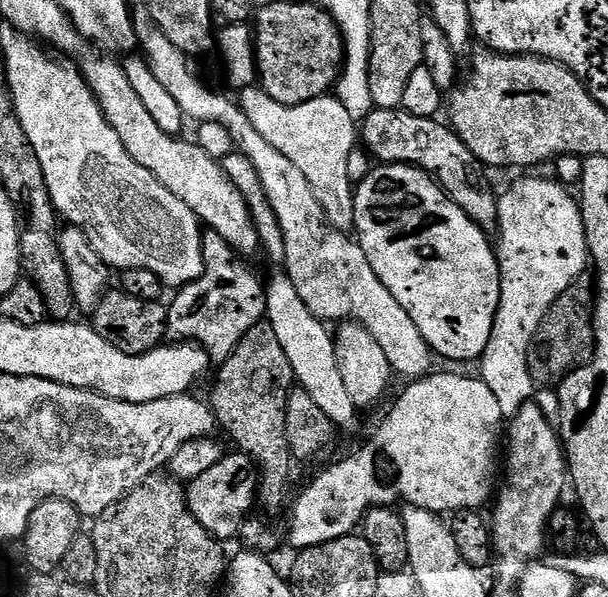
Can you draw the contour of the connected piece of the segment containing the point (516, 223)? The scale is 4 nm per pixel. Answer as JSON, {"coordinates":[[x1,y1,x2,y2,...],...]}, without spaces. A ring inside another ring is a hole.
{"coordinates":[[533,174,526,180,517,180,504,193,500,193,497,202,497,232,495,251,497,265,500,266,500,302,496,318,492,324,491,336,488,338,487,349,479,361,479,378,489,386,492,394,499,400,501,413,511,418,522,405,530,403,536,396,536,380,530,374,529,350,538,327,542,324,547,310,554,304,555,298,571,282,586,275,585,260,590,259,589,243,585,240,585,222,581,217,580,203,575,199,566,185,556,179,536,180]]}

